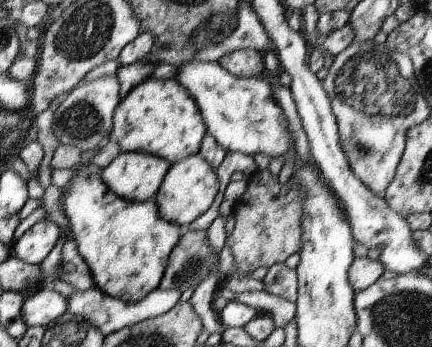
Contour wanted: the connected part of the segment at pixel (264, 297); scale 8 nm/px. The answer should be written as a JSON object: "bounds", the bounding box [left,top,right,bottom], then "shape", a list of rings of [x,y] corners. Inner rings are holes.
{"bounds":[234,292,296,328],"shape":[[[244,292],[236,294],[234,302],[242,302],[254,308],[258,314],[268,314],[276,328],[284,328],[290,320],[296,320],[296,304],[268,292]]]}

